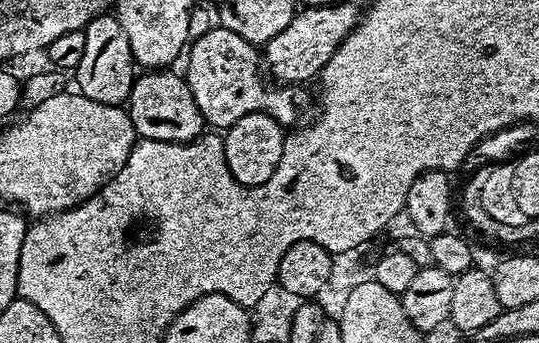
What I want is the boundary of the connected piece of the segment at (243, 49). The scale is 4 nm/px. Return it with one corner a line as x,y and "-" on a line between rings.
222,25
212,32
204,32
204,36
189,43
185,62
186,83
188,88
192,88
192,100
196,100
196,108
200,108
203,123
207,127
225,132
232,124
236,124
236,120
240,120
240,116
248,116
252,112
271,114
284,128
293,127
299,121
295,91
290,88
269,90
266,87
267,79
260,65
259,47
244,40
244,36
236,36
236,32

